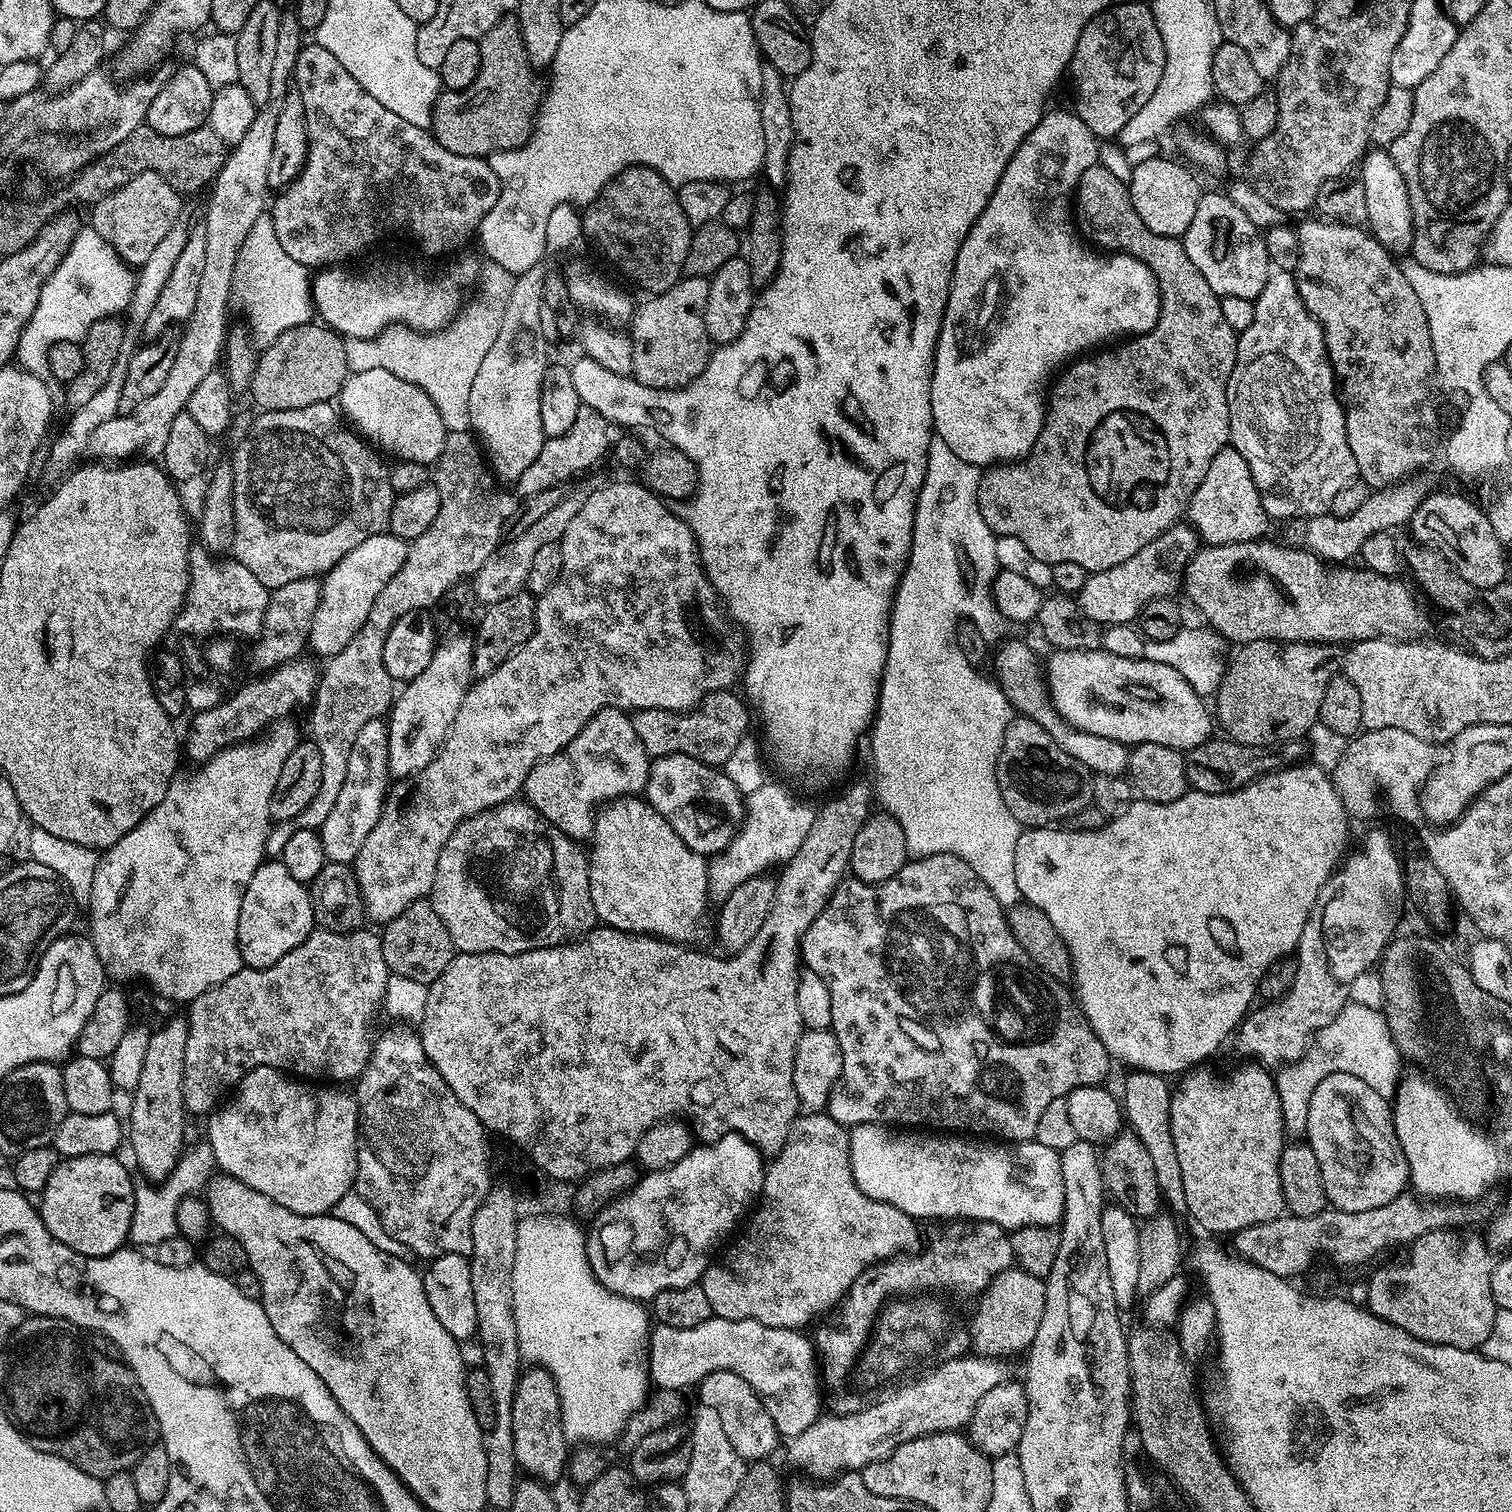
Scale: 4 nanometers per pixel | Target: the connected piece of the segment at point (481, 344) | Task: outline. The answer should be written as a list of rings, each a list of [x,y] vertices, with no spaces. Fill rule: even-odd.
[[[491,262],[481,267],[478,277],[480,304],[465,307],[444,327],[443,332],[415,332],[412,328],[384,328],[369,340],[345,339],[346,362],[349,373],[362,370],[390,370],[394,378],[418,386],[434,402],[449,432],[471,429],[470,386],[481,369],[482,358],[489,353],[501,329],[503,311],[510,298],[514,274]]]

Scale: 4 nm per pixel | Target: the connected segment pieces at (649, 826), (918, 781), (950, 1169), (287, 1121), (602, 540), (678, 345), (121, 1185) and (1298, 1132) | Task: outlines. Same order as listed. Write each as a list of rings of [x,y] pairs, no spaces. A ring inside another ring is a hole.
[[[621,796],[619,800],[607,801],[597,811],[592,821],[591,844],[592,856],[590,852],[590,863],[588,866],[590,897],[596,911],[596,919],[601,925],[609,928],[617,928],[623,932],[635,932],[646,936],[654,936],[673,944],[683,944],[685,946],[699,945],[699,940],[704,936],[704,928],[700,925],[700,919],[703,918],[704,911],[708,908],[708,900],[710,901],[707,861],[705,857],[698,855],[694,850],[690,850],[690,846],[686,846],[686,842],[682,842],[682,838],[678,838],[678,834],[674,834],[670,822],[666,822],[666,818],[662,818],[662,814],[658,814],[658,810],[654,810],[647,799],[640,796]]]
[[[930,442],[928,456],[940,456],[940,460],[932,460],[932,472],[926,470],[924,481],[920,487],[920,493],[916,496],[916,513],[914,514],[914,530],[912,531],[912,549],[908,555],[908,565],[900,576],[900,584],[896,587],[896,595],[892,598],[892,614],[888,617],[888,657],[884,667],[884,677],[880,683],[880,700],[876,704],[876,715],[870,729],[870,740],[872,736],[872,760],[876,763],[876,780],[874,779],[874,796],[887,815],[894,817],[902,826],[905,835],[906,846],[913,857],[929,856],[930,854],[954,854],[962,858],[986,882],[986,886],[994,894],[994,898],[1002,906],[1011,906],[1021,903],[1022,897],[1018,890],[1018,882],[1014,878],[1014,850],[1018,846],[1018,838],[1022,831],[1022,825],[1006,810],[1006,802],[1002,802],[1002,790],[998,790],[998,778],[996,777],[996,763],[998,754],[1002,750],[1002,738],[1006,734],[1006,726],[1012,721],[1014,709],[1012,703],[1006,698],[1006,694],[995,679],[983,676],[984,672],[979,668],[970,666],[966,662],[965,655],[958,648],[956,627],[961,623],[964,615],[964,604],[972,604],[976,600],[976,592],[984,594],[991,591],[993,581],[998,573],[994,546],[996,545],[996,533],[986,526],[982,518],[982,510],[978,510],[978,491],[956,492],[956,488],[964,488],[960,480],[968,476],[968,468],[960,468],[962,458],[954,454],[942,444]],[[956,480],[956,488],[928,488],[928,484],[952,484]]]
[[[887,1124],[858,1125],[857,1128],[849,1131],[848,1145],[850,1146],[850,1170],[854,1174],[856,1185],[870,1198],[881,1200],[898,1210],[902,1210],[917,1222],[923,1222],[923,1220],[932,1220],[931,1222],[985,1220],[986,1222],[994,1222],[999,1228],[1015,1230],[1030,1226],[1050,1228],[1059,1225],[1060,1221],[1064,1219],[1064,1191],[1062,1190],[1060,1154],[1050,1150],[1050,1146],[1042,1146],[1035,1142],[989,1142],[984,1138],[965,1138],[960,1134],[933,1134],[928,1130],[897,1130]]]
[[[258,1066],[244,1073],[231,1093],[231,1100],[227,1100],[217,1107],[210,1115],[208,1122],[208,1137],[206,1142],[212,1152],[215,1165],[227,1176],[238,1178],[239,1181],[266,1194],[278,1206],[286,1206],[294,1214],[303,1216],[322,1216],[331,1213],[335,1203],[347,1192],[353,1191],[356,1183],[356,1098],[351,1091],[343,1092],[340,1086],[325,1086],[320,1082],[305,1082],[300,1078],[293,1078],[291,1075],[278,1071],[270,1066]]]
[[[620,480],[617,484],[601,483],[582,502],[582,510],[574,514],[570,526],[566,526],[566,534],[560,539],[562,550],[562,574],[558,582],[546,594],[542,594],[536,602],[536,625],[532,636],[517,650],[498,670],[479,677],[469,687],[462,698],[462,706],[458,706],[458,714],[454,714],[454,722],[446,734],[444,743],[431,762],[422,771],[411,778],[400,778],[391,785],[384,801],[384,809],[378,818],[378,826],[366,834],[366,842],[362,842],[362,850],[358,850],[358,858],[354,865],[361,898],[364,900],[364,914],[369,921],[377,920],[380,926],[386,925],[406,906],[416,900],[423,900],[431,893],[434,886],[434,874],[438,866],[438,854],[442,854],[442,846],[451,838],[452,832],[463,820],[484,812],[487,808],[496,808],[506,804],[523,789],[530,770],[539,764],[546,756],[561,752],[574,737],[590,722],[594,714],[604,708],[619,708],[621,710],[639,710],[653,708],[654,710],[670,710],[671,712],[686,712],[695,708],[700,701],[706,699],[712,692],[732,690],[737,687],[743,677],[746,663],[746,636],[738,627],[737,621],[728,615],[719,594],[708,581],[708,575],[700,567],[700,549],[696,547],[696,539],[690,530],[688,521],[683,515],[671,512],[669,505],[655,492],[644,487],[643,483],[632,480]]]
[[[684,276],[676,281],[670,290],[658,292],[647,297],[644,305],[637,307],[630,317],[632,332],[632,376],[642,386],[651,388],[684,388],[708,365],[708,357],[714,351],[714,345],[706,334],[706,322],[704,311],[706,310],[706,298],[708,297],[707,276]]]
[[[98,1154],[61,1159],[39,1197],[38,1211],[46,1230],[83,1256],[109,1256],[129,1239],[137,1185],[132,1184],[123,1162],[116,1159],[115,1155]]]
[[[1351,1002],[1345,1004],[1338,1018],[1334,1018],[1334,1022],[1327,1024],[1321,1032],[1312,1037],[1312,1043],[1300,1060],[1283,1065],[1275,1073],[1285,1133],[1292,1138],[1304,1136],[1306,1118],[1310,1114],[1310,1097],[1314,1094],[1318,1082],[1322,1082],[1322,1078],[1330,1074],[1354,1074],[1362,1078],[1362,1082],[1366,1082],[1370,1090],[1378,1090],[1378,1094],[1391,1098],[1395,1096],[1396,1085],[1400,1083],[1400,1064],[1402,1065],[1402,1057],[1390,1034],[1383,1011]]]

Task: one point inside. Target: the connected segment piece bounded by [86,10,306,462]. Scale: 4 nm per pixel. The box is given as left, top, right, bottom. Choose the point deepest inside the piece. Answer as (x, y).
(238, 192)

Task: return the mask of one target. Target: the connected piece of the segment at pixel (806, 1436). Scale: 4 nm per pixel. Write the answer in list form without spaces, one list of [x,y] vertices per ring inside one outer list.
[[[964,1354],[955,1360],[948,1360],[927,1374],[917,1375],[899,1386],[893,1387],[887,1394],[881,1395],[873,1404],[867,1404],[862,1410],[845,1416],[835,1414],[821,1415],[802,1434],[791,1437],[788,1448],[788,1460],[796,1468],[805,1468],[812,1478],[832,1478],[837,1473],[865,1468],[870,1462],[889,1456],[900,1444],[910,1442],[919,1436],[931,1432],[955,1432],[963,1429],[969,1422],[978,1402],[985,1394],[990,1394],[994,1386],[1009,1383],[1009,1361],[979,1354]]]

